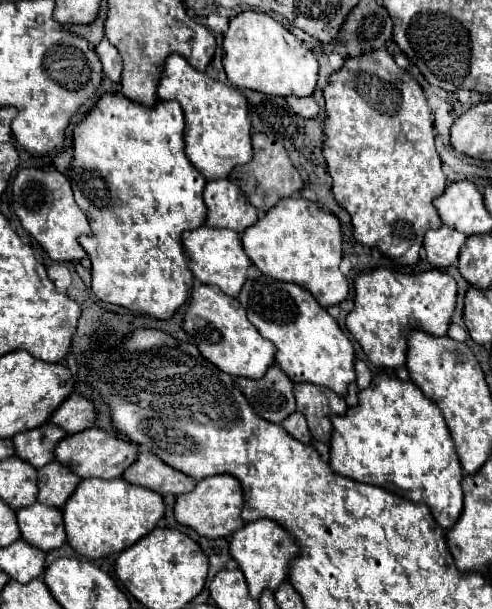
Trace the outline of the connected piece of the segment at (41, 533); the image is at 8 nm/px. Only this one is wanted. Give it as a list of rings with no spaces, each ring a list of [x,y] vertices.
[[[33,503],[17,511],[19,529],[25,541],[33,543],[41,551],[59,549],[65,543],[63,513],[57,507]]]

